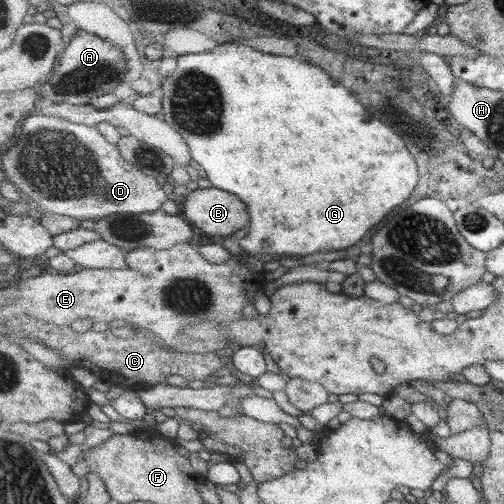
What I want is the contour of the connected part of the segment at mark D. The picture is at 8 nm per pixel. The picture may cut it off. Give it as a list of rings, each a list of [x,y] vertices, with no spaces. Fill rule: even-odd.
[[[34,114],[22,124],[22,132],[13,146],[1,156],[2,168],[6,178],[17,190],[23,190],[39,204],[39,210],[70,216],[77,220],[101,220],[119,213],[152,213],[167,202],[167,187],[159,186],[155,177],[147,175],[142,169],[122,155],[116,144],[111,144],[97,127],[67,122],[62,117]]]

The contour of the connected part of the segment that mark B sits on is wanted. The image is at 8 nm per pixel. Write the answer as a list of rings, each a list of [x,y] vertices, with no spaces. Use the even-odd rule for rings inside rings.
[[[213,186],[192,191],[183,207],[181,214],[207,234],[234,236],[237,230],[250,226],[247,204]]]

